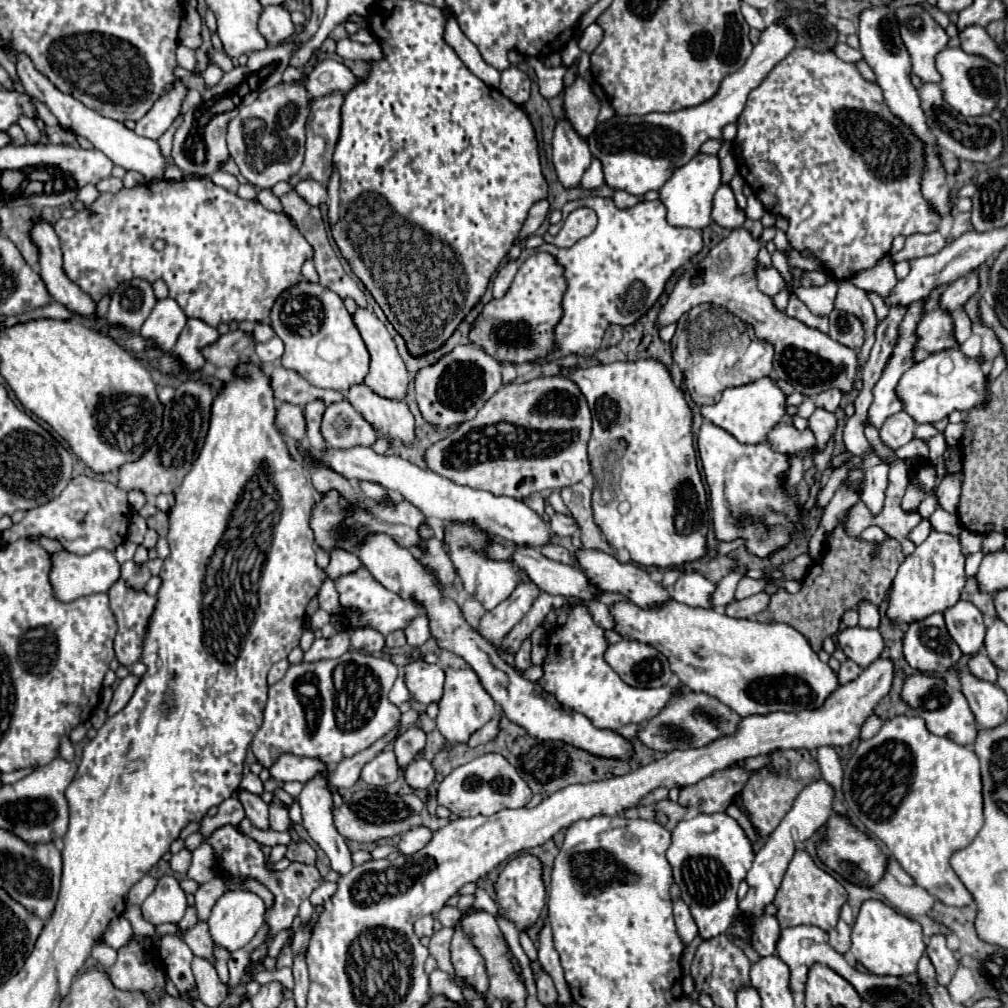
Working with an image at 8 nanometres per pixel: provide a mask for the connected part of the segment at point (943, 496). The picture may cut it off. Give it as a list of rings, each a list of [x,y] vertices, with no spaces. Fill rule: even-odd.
[[[960,474],[946,475],[938,486],[938,489],[936,489],[938,505],[942,509],[946,509],[948,513],[952,513],[952,515],[958,513],[958,505],[960,505],[962,491],[960,476]]]

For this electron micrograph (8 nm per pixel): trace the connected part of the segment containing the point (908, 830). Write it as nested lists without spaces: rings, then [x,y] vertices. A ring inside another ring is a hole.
[[[922,717],[888,719],[872,739],[858,743],[854,755],[844,765],[842,793],[848,811],[866,827],[866,831],[876,835],[888,847],[888,853],[902,865],[916,885],[924,887],[946,905],[964,907],[972,903],[972,895],[950,867],[952,853],[970,845],[984,823],[980,767],[978,757],[970,747],[958,745],[948,737],[932,735]]]

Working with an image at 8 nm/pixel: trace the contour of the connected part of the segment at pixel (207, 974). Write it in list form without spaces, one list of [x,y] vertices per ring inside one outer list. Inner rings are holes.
[[[194,957],[192,959],[192,971],[194,971],[194,977],[196,977],[200,1001],[208,1007],[218,1007],[222,1003],[222,999],[226,997],[228,989],[218,979],[216,969],[210,967],[210,963],[206,963],[206,959]]]

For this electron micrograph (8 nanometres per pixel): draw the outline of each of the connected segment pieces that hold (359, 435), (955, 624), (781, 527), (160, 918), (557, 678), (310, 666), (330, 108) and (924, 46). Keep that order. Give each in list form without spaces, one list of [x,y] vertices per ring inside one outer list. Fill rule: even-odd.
[[[346,399],[326,407],[320,433],[334,449],[350,449],[358,445],[372,447],[378,439],[374,427],[370,427],[370,423]]]
[[[958,601],[956,605],[944,611],[946,627],[950,637],[958,643],[964,655],[980,651],[984,645],[986,627],[982,623],[982,613],[970,601]]]
[[[706,419],[702,421],[702,427],[698,431],[698,449],[700,449],[700,459],[702,459],[706,483],[710,489],[710,503],[712,503],[712,511],[714,511],[712,523],[714,523],[716,537],[720,541],[732,541],[732,535],[744,537],[748,549],[752,553],[756,553],[758,557],[768,557],[772,551],[784,547],[788,543],[788,533],[790,533],[792,525],[798,521],[798,517],[796,517],[796,491],[790,491],[786,495],[778,487],[778,477],[788,469],[788,457],[782,453],[774,453],[768,443],[742,445],[730,433],[722,431],[720,427],[712,425]],[[738,519],[752,521],[752,525],[750,525],[752,529],[738,523]]]
[[[162,877],[158,887],[146,901],[140,905],[142,917],[152,925],[178,923],[186,911],[186,895],[174,877]]]
[[[574,607],[566,625],[556,627],[548,635],[548,657],[544,661],[544,677],[540,679],[542,689],[552,693],[562,705],[586,715],[600,729],[618,729],[628,723],[644,723],[656,717],[676,697],[676,693],[686,689],[684,683],[668,683],[660,689],[636,689],[626,685],[604,661],[606,647],[604,629],[592,621],[586,607]]]
[[[356,649],[346,651],[346,655],[338,659],[322,659],[314,663],[302,661],[292,665],[286,671],[284,679],[274,683],[268,691],[264,723],[252,739],[254,755],[264,767],[270,767],[270,763],[282,753],[310,757],[330,765],[362,751],[362,747],[368,747],[370,743],[386,735],[386,731],[390,731],[390,727],[394,727],[394,723],[400,721],[398,707],[388,701],[388,691],[394,685],[396,677],[398,667],[388,657],[364,655],[362,651]]]
[[[334,91],[330,95],[324,95],[320,99],[310,99],[310,115],[308,115],[308,123],[306,123],[306,157],[304,157],[304,165],[300,169],[300,173],[290,177],[290,185],[298,185],[304,179],[312,179],[318,181],[322,185],[328,185],[328,179],[332,175],[332,153],[334,147],[338,143],[340,137],[340,109],[344,103],[344,93]]]
[[[902,5],[896,9],[902,41],[912,59],[912,71],[924,83],[938,83],[934,55],[948,43],[946,31],[922,5]]]

